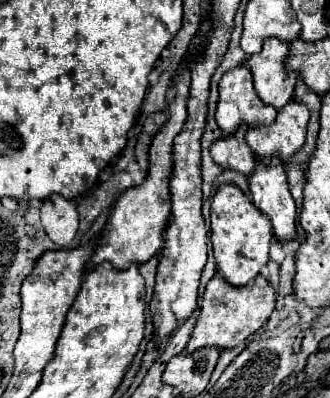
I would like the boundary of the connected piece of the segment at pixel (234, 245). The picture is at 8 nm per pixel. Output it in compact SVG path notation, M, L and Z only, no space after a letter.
M221 184L211 202L211 246L217 270L233 286L249 284L269 262L269 242L273 238L267 216L235 184Z

